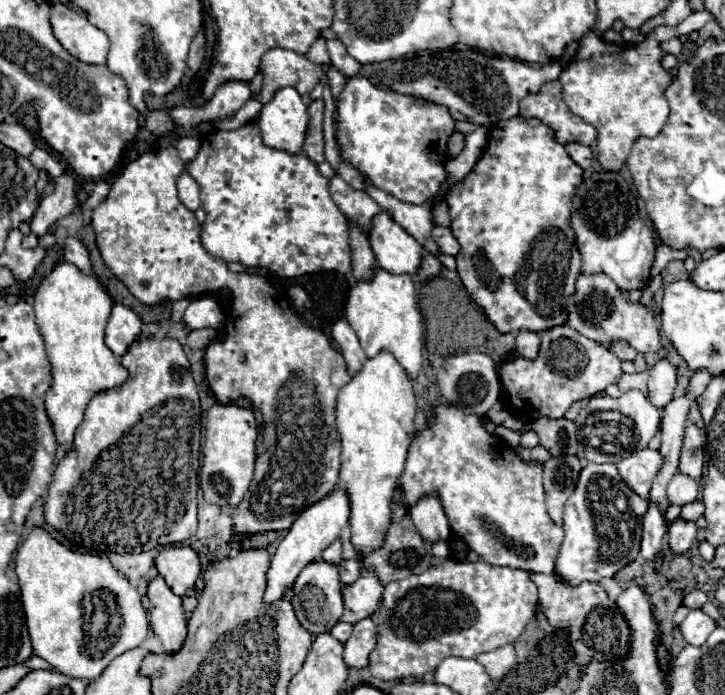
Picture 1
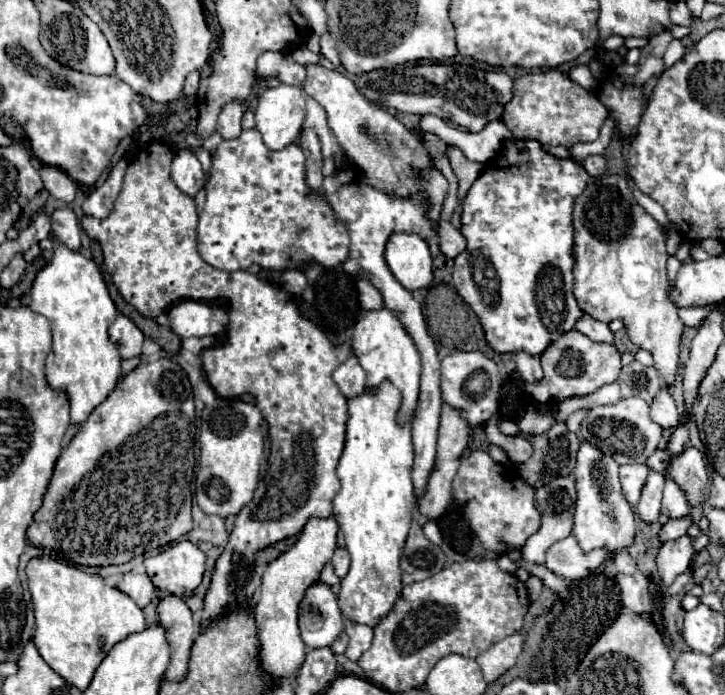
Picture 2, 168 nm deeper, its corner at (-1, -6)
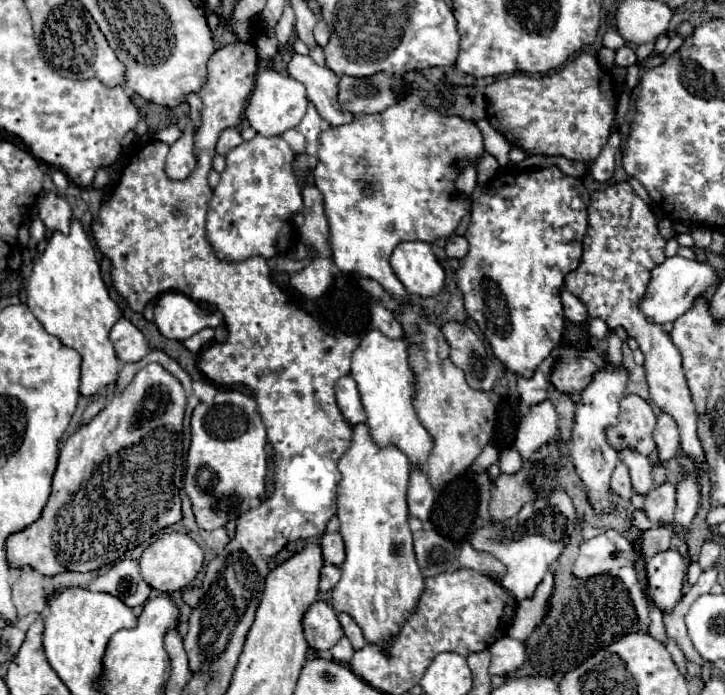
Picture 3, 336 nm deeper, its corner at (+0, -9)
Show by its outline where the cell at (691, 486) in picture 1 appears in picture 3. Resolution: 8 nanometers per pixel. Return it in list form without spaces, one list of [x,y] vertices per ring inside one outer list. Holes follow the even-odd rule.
[[[670,483],[658,485],[644,497],[644,513],[652,523],[668,525],[674,519],[674,509],[676,509],[676,487]]]

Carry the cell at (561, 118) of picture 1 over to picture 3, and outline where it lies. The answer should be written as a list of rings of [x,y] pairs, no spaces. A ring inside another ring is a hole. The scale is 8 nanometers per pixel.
[[[580,53],[556,73],[542,77],[524,73],[498,77],[486,87],[488,121],[512,147],[524,149],[530,155],[560,155],[570,161],[578,161],[586,165],[586,175],[590,175],[590,165],[608,143],[616,115],[616,81],[612,79],[610,105],[600,79],[604,73],[606,69],[600,65],[596,55]]]

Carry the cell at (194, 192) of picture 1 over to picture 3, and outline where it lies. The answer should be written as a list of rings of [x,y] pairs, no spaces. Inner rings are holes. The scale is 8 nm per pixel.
[[[188,123],[188,127],[182,131],[182,137],[170,147],[170,153],[166,157],[166,175],[170,179],[182,181],[192,173],[194,167],[194,129],[192,123]]]

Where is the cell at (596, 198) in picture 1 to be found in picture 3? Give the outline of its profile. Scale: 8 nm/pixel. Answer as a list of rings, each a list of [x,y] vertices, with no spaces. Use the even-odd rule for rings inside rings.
[[[626,181],[614,183],[604,191],[592,193],[588,207],[588,231],[582,245],[584,253],[580,265],[576,271],[568,273],[564,287],[584,303],[590,317],[606,321],[610,329],[624,327],[626,333],[638,341],[642,353],[646,355],[644,369],[652,401],[676,421],[680,431],[680,449],[684,455],[690,457],[700,471],[708,471],[706,455],[696,433],[696,405],[682,371],[680,351],[668,339],[668,333],[660,325],[648,323],[638,309],[638,301],[644,297],[648,287],[652,263],[666,259],[666,239],[658,231],[658,219]]]

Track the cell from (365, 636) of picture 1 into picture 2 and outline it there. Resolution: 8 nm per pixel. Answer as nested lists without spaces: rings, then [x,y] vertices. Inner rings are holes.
[[[347,620],[345,622],[345,632],[349,636],[345,658],[349,658],[351,662],[357,662],[361,658],[361,654],[371,646],[373,628],[371,626],[363,626],[363,624],[355,624],[355,622]]]

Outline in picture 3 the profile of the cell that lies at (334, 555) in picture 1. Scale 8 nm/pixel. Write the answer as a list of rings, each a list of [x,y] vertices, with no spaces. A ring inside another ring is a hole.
[[[324,563],[320,569],[320,591],[330,591],[340,579],[340,567]]]

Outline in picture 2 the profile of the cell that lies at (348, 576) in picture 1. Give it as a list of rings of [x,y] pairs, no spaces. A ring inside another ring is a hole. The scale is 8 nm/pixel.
[[[337,548],[335,554],[333,554],[333,568],[335,568],[335,574],[339,578],[345,578],[347,572],[349,572],[349,554],[345,548]]]

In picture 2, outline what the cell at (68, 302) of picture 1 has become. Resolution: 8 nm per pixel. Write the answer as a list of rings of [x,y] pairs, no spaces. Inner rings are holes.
[[[59,246],[49,266],[37,274],[31,298],[31,310],[45,316],[53,332],[53,348],[45,362],[47,382],[53,390],[67,394],[71,424],[83,424],[93,408],[115,388],[121,374],[119,352],[107,338],[107,328],[117,318],[117,308],[97,264],[67,246]]]

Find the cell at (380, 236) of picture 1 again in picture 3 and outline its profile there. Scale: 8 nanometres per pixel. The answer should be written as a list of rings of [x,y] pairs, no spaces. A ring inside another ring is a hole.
[[[424,241],[400,243],[392,253],[390,265],[410,295],[434,297],[444,287],[444,269]]]

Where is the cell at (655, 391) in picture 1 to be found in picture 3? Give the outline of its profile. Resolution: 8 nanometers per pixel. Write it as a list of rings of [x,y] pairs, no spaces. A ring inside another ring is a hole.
[[[662,413],[658,417],[658,423],[654,427],[654,441],[658,447],[658,459],[662,463],[676,455],[676,451],[678,451],[678,427],[670,415]]]

